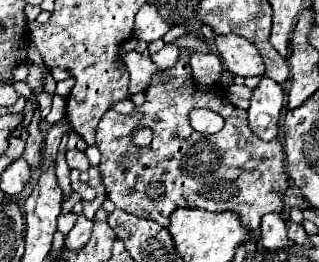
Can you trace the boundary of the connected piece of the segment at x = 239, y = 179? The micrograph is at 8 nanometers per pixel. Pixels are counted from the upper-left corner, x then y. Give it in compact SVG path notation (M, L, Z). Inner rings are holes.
M192 32L186 36L178 38L176 44L182 50L182 58L176 62L176 66L168 68L166 74L172 78L170 84L160 84L156 78L152 80L150 88L146 90L146 102L136 108L134 116L122 116L114 110L108 110L98 123L96 130L96 146L102 152L102 162L100 162L100 174L104 178L104 186L108 192L108 198L114 202L118 210L124 210L128 214L134 214L138 218L154 220L160 226L168 226L168 216L176 208L204 208L210 212L234 212L238 214L238 220L246 224L250 230L258 230L260 218L270 212L282 212L284 204L280 200L278 192L286 192L288 188L288 176L286 176L286 166L284 166L284 152L280 142L262 142L258 136L248 126L246 110L240 110L232 106L224 94L224 90L218 90L216 86L202 86L196 84L188 66L188 54L192 50L202 50L210 52L206 42ZM192 108L210 108L216 114L220 114L226 124L220 132L212 136L204 136L192 130L188 122L188 112ZM138 128L150 128L154 132L154 138L150 146L146 148L136 148L132 142L132 133Z

